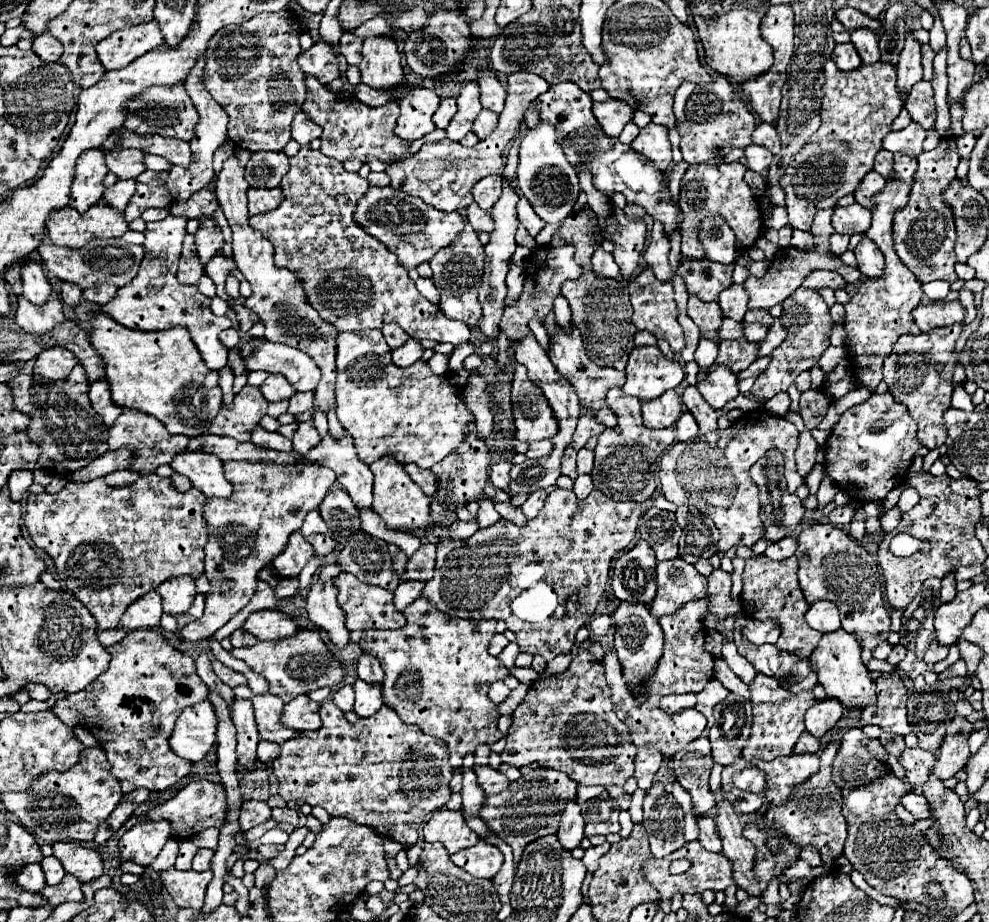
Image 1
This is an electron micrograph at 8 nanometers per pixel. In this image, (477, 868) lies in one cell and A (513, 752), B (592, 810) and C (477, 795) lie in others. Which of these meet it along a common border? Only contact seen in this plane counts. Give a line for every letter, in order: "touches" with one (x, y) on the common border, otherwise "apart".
A: apart
B: apart
C: apart

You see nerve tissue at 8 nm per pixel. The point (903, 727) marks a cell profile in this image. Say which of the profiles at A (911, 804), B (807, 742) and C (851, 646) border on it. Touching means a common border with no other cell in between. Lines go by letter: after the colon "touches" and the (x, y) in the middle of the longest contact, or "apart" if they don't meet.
A: apart
B: apart
C: touches (876, 698)

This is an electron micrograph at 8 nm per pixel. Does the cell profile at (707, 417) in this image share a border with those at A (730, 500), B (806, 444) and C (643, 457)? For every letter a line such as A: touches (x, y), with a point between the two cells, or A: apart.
A: touches (708, 432)
B: apart
C: apart

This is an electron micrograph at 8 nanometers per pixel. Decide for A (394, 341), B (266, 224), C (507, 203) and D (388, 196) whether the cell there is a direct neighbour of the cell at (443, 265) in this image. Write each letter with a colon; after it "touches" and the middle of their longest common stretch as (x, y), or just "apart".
A: apart
B: touches (453, 319)
C: touches (480, 285)
D: touches (450, 243)

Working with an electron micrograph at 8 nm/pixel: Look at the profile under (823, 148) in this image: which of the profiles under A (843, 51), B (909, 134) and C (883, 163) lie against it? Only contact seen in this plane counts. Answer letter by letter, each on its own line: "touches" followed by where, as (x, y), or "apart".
A: touches (840, 68)
B: touches (883, 138)
C: touches (875, 158)

